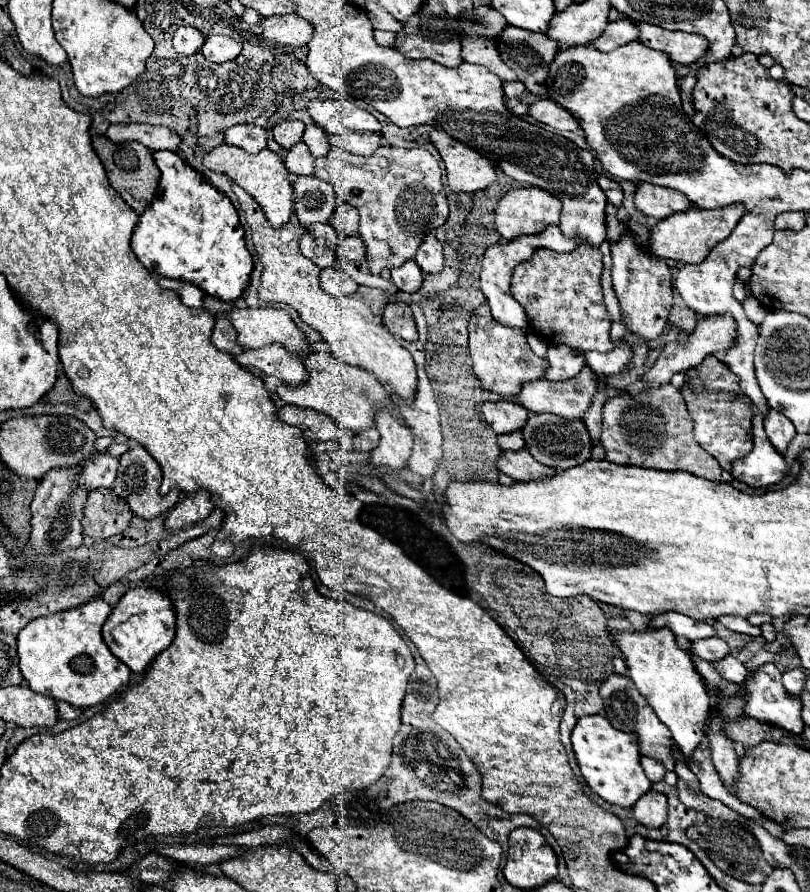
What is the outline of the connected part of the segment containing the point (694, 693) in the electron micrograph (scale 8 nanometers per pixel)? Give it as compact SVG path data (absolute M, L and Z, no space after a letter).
M647 628L645 632L633 632L633 634L615 634L615 632L611 632L611 636L615 636L615 644L621 648L623 656L625 656L629 678L635 682L637 690L647 698L649 706L655 710L659 720L671 730L673 740L675 740L677 748L681 750L681 754L685 758L691 758L695 748L707 736L709 718L711 718L711 700L709 700L707 688L705 688L699 672L693 666L691 656L685 650L679 648L679 644L677 644L677 640L675 640L675 636L669 628L659 628L659 630Z

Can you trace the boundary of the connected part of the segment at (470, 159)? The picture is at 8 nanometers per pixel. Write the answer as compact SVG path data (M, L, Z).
M433 130L429 138L445 162L447 184L455 194L471 194L495 182L495 166L487 158L473 152L469 146L449 138L441 130Z

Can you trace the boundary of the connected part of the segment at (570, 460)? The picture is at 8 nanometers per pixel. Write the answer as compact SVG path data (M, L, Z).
M533 414L525 422L523 430L523 440L525 440L525 450L541 464L551 466L555 470L569 470L573 466L583 464L585 460L591 458L591 438L587 434L587 428L581 420L575 422L565 422L563 418L557 418L554 414Z

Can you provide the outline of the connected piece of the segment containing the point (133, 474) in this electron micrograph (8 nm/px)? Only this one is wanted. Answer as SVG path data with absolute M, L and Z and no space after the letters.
M135 446L133 450L125 452L119 458L119 470L117 470L113 494L117 494L117 498L125 500L135 516L139 516L143 520L153 520L161 514L167 514L179 502L181 494L177 490L171 490L167 496L161 496L159 486L161 486L161 468L145 448Z

